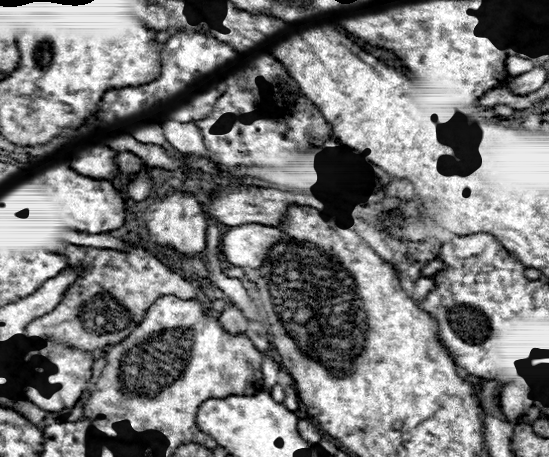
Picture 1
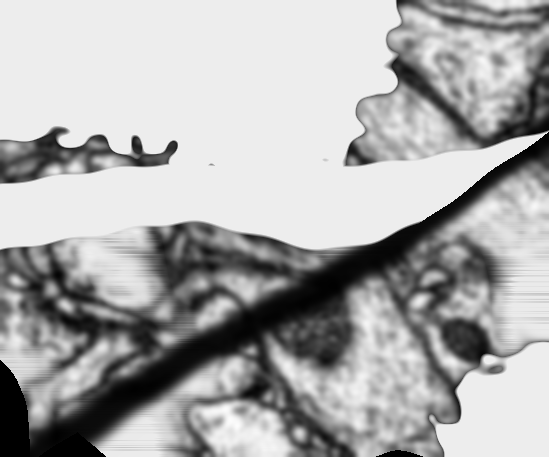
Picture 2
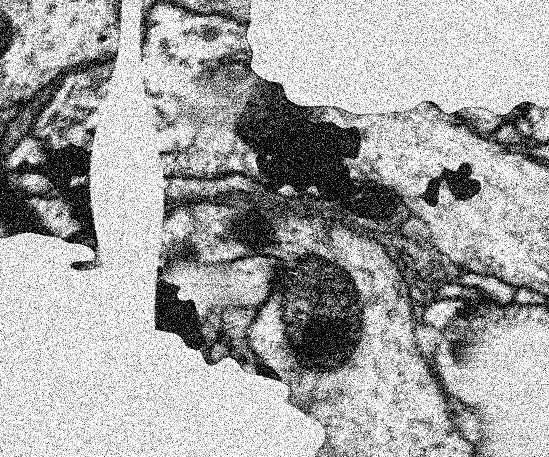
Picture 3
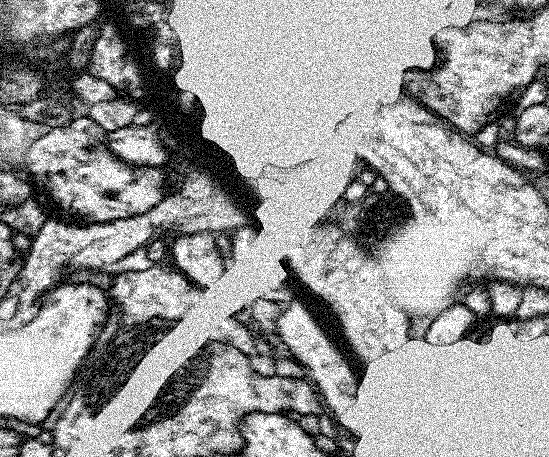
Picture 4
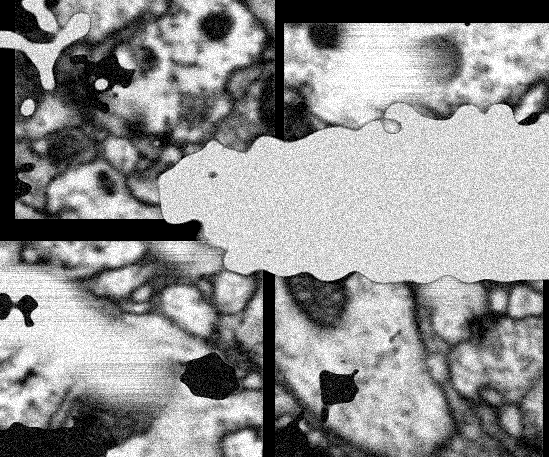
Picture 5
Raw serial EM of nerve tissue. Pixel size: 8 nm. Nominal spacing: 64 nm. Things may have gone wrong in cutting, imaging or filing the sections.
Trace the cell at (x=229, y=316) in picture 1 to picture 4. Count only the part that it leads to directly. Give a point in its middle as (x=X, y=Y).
(x=265, y=366)

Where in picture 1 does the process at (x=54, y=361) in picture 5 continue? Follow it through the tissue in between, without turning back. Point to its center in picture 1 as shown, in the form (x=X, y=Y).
(x=63, y=375)

